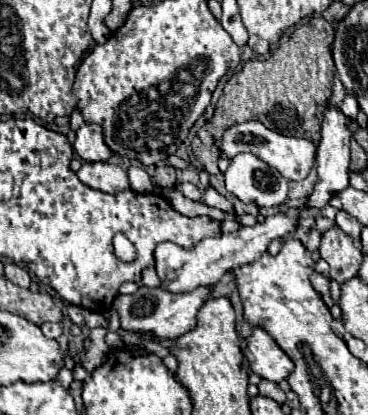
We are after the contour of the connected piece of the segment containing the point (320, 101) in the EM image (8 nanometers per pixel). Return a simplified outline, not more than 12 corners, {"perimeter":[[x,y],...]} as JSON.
{"perimeter":[[332,24],[298,26],[226,82],[192,152],[222,132],[258,120],[318,144],[335,77]]}

